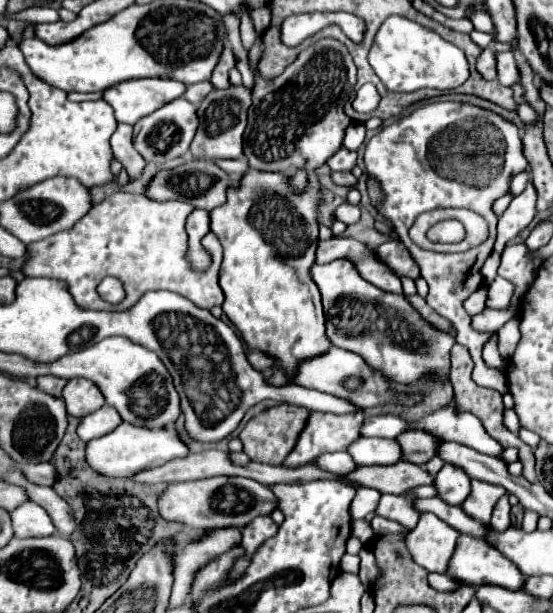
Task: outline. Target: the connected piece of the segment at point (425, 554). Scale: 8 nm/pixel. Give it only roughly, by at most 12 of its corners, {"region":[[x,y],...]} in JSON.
{"region":[[422,512],[404,538],[412,560],[446,572],[458,530]]}

